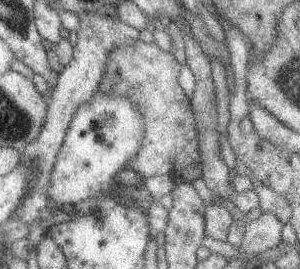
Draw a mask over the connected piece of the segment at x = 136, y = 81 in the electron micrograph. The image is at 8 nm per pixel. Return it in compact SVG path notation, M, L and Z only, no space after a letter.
M139 39L131 44L112 48L107 55L99 86L125 97L142 118L139 148L124 166L125 169L131 168L142 179L155 175L169 175L175 179L179 170L200 160L190 99L185 96L178 83L179 69L180 64L177 64L171 51L161 50L155 43L144 43Z

